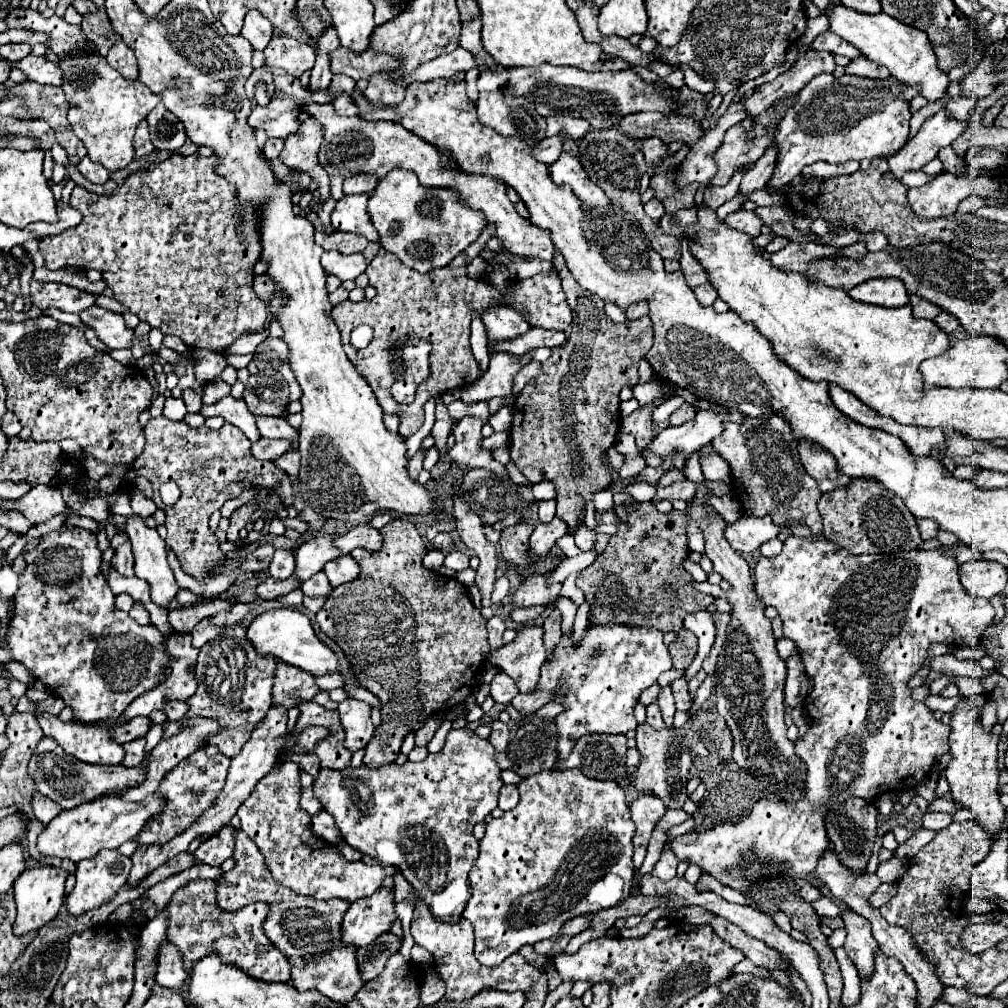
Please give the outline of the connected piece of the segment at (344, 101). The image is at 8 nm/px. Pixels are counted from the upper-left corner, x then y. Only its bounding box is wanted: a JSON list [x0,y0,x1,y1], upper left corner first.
[333,96,357,116]

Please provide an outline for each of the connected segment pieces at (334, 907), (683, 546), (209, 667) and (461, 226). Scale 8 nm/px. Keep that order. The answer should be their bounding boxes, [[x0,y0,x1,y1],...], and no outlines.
[[217,830,363,1004],[577,502,715,670],[163,626,277,758],[367,170,485,274]]

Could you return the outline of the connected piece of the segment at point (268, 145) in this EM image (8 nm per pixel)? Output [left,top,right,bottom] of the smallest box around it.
[263,140,283,158]

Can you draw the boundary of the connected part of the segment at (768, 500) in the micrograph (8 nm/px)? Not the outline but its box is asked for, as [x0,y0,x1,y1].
[711,418,823,526]

